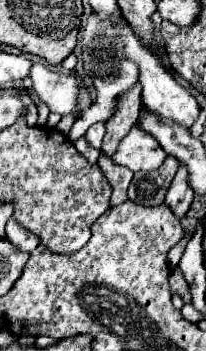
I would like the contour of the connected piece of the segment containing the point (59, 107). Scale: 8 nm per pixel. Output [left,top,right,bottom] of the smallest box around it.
[30,63,80,117]

